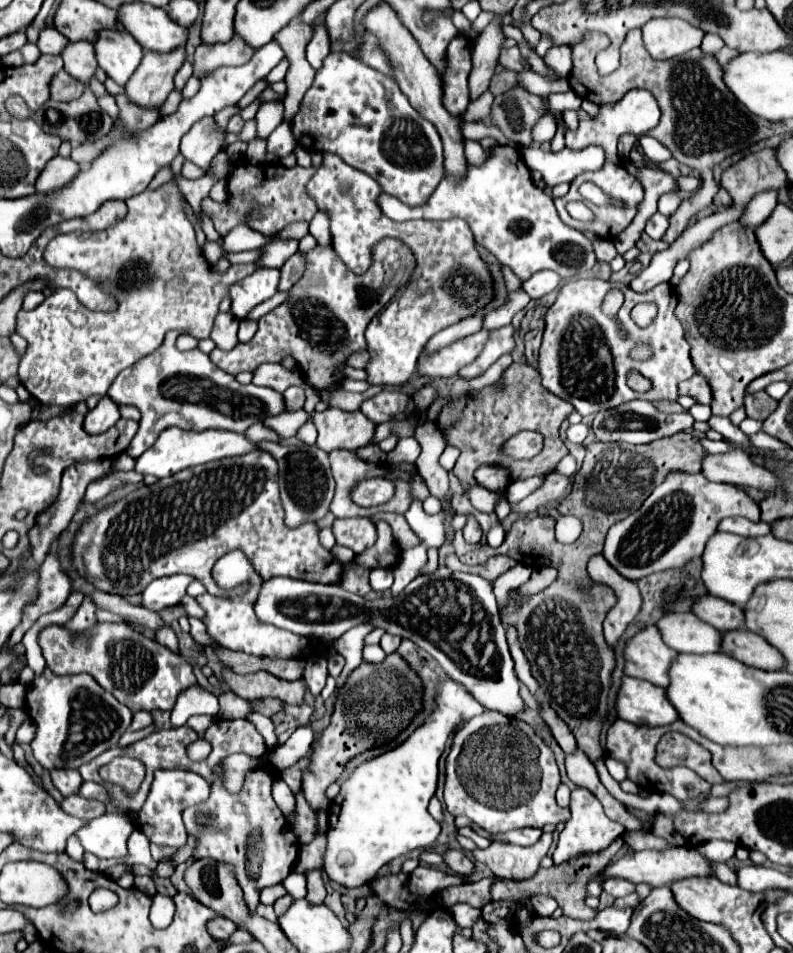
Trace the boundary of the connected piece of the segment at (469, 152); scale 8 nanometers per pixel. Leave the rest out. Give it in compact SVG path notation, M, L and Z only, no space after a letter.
M464 141L464 147L466 147L466 159L470 165L480 165L484 163L484 159L488 159L488 153L484 153L484 149L480 147L478 141Z

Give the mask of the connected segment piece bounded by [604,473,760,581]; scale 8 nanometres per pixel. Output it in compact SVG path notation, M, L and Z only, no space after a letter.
M670 473L664 483L660 483L652 495L642 503L638 511L622 519L620 523L612 525L606 537L604 545L604 557L608 563L626 579L638 581L646 575L666 571L666 569L678 569L684 563L688 563L694 557L700 557L708 539L716 533L718 523L724 517L746 517L750 521L760 521L760 507L754 503L744 491L736 491L734 485L728 483L712 483L702 473L686 475L686 473Z

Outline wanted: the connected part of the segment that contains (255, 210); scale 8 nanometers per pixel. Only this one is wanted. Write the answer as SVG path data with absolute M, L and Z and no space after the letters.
M246 157L232 161L228 177L228 199L216 203L212 199L202 199L202 211L212 219L214 229L224 237L230 229L244 223L250 229L262 233L264 237L274 237L292 221L310 221L316 213L316 203L306 191L308 179L316 173L316 167L284 167L280 163L250 163Z

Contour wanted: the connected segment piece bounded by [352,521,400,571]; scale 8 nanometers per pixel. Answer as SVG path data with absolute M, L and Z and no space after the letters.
M378 521L376 531L378 531L376 543L368 551L362 551L360 555L356 555L352 563L356 563L358 567L366 567L370 571L378 567L394 569L400 563L400 547L392 535L392 529L386 521Z

